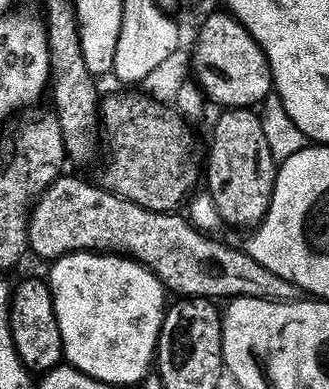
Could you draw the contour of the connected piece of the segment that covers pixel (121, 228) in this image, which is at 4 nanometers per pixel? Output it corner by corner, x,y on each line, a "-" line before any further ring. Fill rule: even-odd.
56,177
43,194
36,199
28,215
28,248
34,255
47,260
55,260
64,254
77,251
107,252
112,256
127,256
152,271
165,291
181,294
188,300
216,300
212,298
266,298
273,302
292,302
294,287
286,280
274,276
262,268
243,249
235,250
228,246
220,250
216,242
207,242
205,235
197,230
191,222
168,222
166,214
151,214
146,208
120,198
107,188
91,186
80,178

